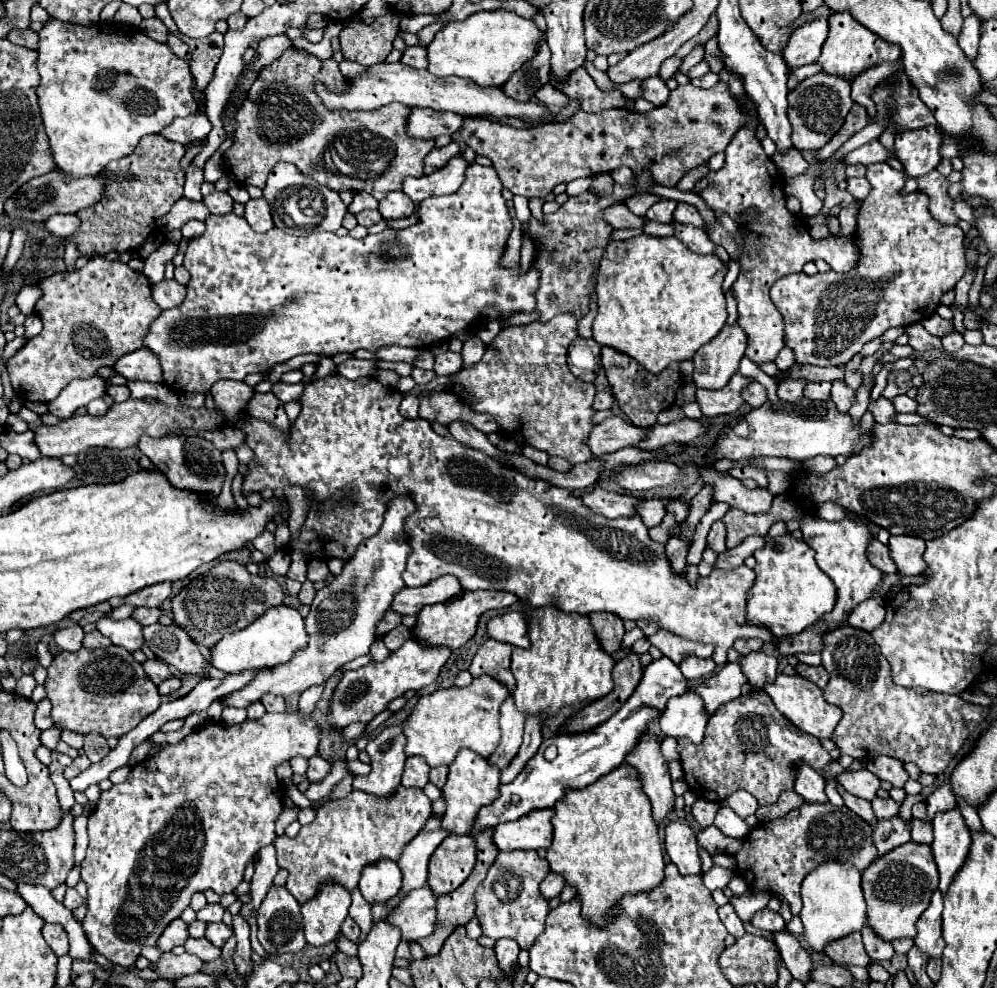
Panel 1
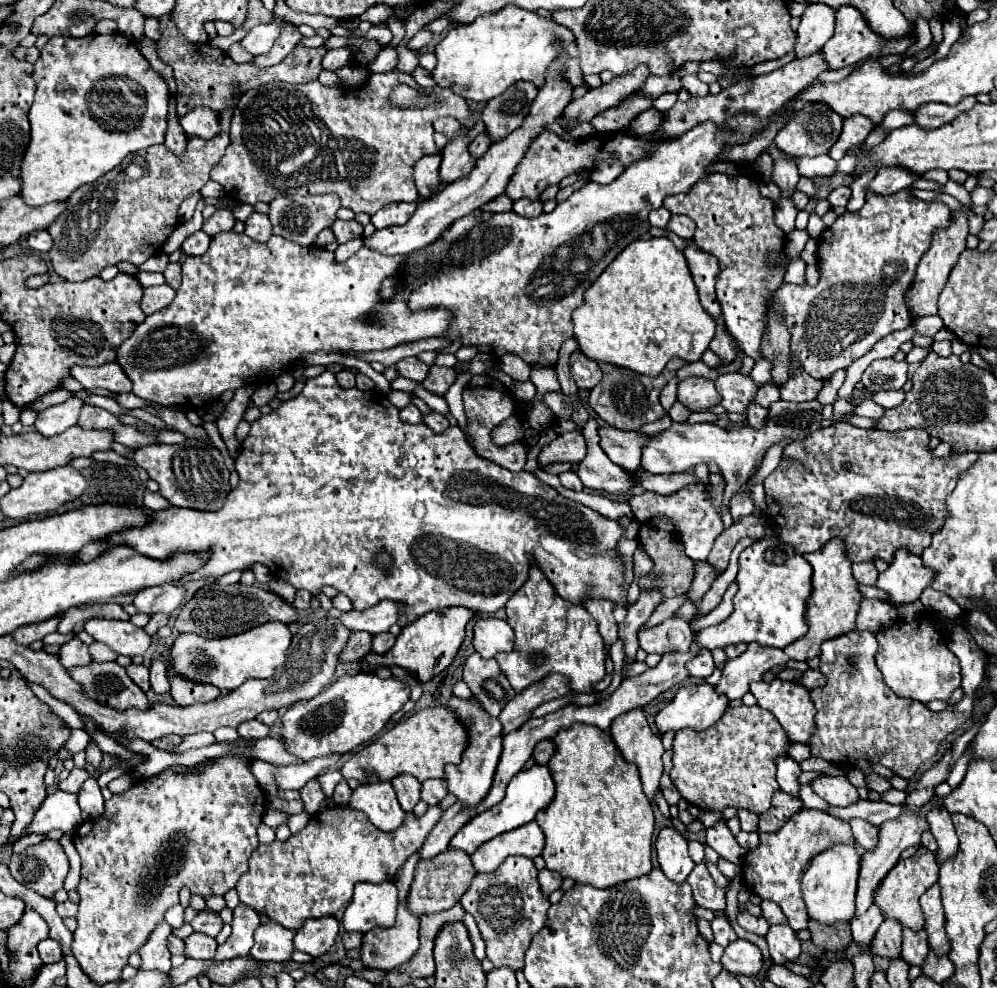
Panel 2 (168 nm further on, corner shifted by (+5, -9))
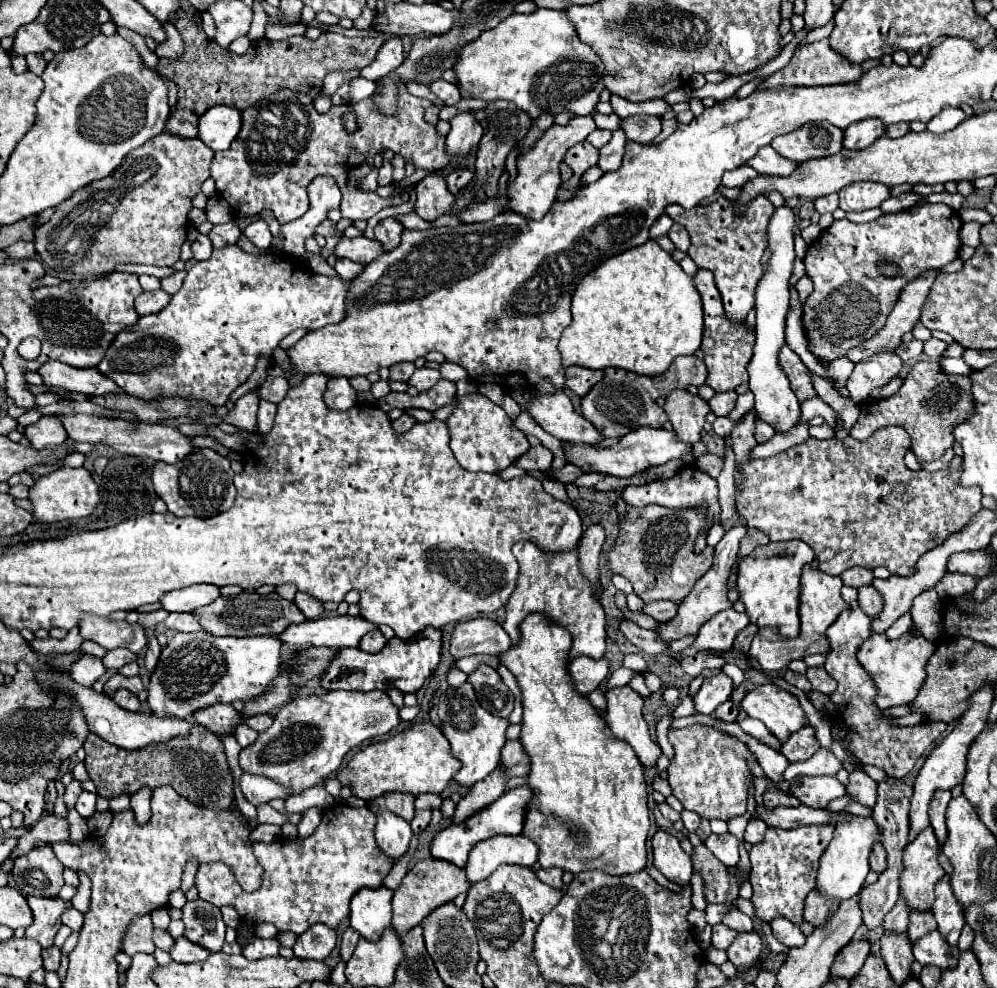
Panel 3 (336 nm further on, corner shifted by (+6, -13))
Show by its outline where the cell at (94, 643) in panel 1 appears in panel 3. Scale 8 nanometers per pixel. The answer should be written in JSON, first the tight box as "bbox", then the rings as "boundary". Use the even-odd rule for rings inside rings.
{"bbox":[103,649,137,669],"boundary":[[[113,649],[113,651],[107,651],[107,655],[103,657],[103,665],[109,669],[109,667],[115,667],[115,669],[121,669],[125,663],[131,663],[135,661],[137,657],[129,651],[129,649]]]}

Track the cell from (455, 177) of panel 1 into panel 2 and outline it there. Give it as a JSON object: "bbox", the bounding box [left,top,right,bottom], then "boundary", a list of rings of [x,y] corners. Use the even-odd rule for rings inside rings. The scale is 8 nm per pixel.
{"bbox":[440,135,476,181],"boundary":[[[458,135],[454,139],[450,139],[446,143],[446,147],[442,149],[442,165],[440,165],[440,177],[442,181],[456,181],[458,177],[464,177],[466,173],[470,173],[470,169],[474,169],[476,159],[470,155],[468,151],[468,137],[466,135]]]}

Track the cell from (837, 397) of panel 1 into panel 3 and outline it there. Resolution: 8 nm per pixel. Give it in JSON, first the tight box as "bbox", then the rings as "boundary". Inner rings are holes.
{"bbox":[737,427,981,575],"boundary":[[[883,427],[879,429],[877,433],[873,433],[869,439],[865,441],[857,441],[853,439],[851,435],[847,435],[845,439],[827,439],[827,441],[819,441],[819,439],[813,439],[809,437],[805,443],[799,443],[799,445],[793,445],[789,447],[787,451],[781,451],[769,459],[753,459],[751,463],[745,465],[743,469],[743,485],[741,485],[741,491],[737,493],[737,509],[741,513],[741,517],[747,521],[747,527],[755,527],[755,529],[761,529],[771,541],[789,541],[789,539],[801,539],[805,541],[817,561],[819,561],[819,569],[827,575],[841,575],[845,569],[851,569],[851,567],[865,567],[865,569],[875,569],[875,567],[885,567],[889,573],[897,573],[897,575],[909,575],[913,573],[913,567],[917,563],[917,559],[927,553],[929,549],[937,547],[939,543],[943,543],[951,533],[959,531],[979,509],[981,509],[981,493],[979,489],[963,489],[959,487],[957,483],[957,475],[953,475],[951,471],[943,469],[943,471],[935,471],[935,473],[929,473],[929,471],[911,471],[907,465],[905,465],[905,453],[911,449],[911,439],[909,439],[909,433],[905,433],[905,429],[901,427]]]}

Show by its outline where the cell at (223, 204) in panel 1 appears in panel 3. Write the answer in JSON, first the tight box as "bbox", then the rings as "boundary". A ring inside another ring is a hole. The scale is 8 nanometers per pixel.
{"bbox":[209,221,241,249],"boundary":[[[229,221],[229,223],[223,223],[223,225],[215,225],[215,227],[209,231],[209,239],[211,239],[211,243],[213,243],[215,249],[237,243],[239,235],[241,235],[241,229],[237,227],[235,221]]]}

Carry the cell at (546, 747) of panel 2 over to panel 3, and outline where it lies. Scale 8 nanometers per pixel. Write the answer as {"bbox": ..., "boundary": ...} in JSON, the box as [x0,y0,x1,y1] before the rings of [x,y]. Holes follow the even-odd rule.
{"bbox":[501,739,531,777],"boundary":[[[519,739],[505,743],[505,747],[501,751],[501,765],[503,763],[505,763],[507,773],[511,777],[515,777],[515,775],[527,775],[531,771],[529,755],[525,753],[525,749],[523,749],[523,745],[521,745]]]}

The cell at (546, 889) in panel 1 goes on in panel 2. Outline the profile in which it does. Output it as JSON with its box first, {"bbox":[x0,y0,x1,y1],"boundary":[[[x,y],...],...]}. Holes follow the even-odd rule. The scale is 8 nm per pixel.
{"bbox":[538,869,562,895],"boundary":[[[542,869],[538,873],[538,881],[540,881],[540,887],[546,895],[550,895],[552,891],[556,891],[560,885],[562,885],[562,877],[558,873],[552,873],[548,869]]]}

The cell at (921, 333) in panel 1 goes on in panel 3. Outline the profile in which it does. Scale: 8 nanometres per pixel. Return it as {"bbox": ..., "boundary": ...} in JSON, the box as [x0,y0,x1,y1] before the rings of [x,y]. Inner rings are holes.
{"bbox":[851,361,973,461],"boundary":[[[919,361],[911,373],[903,379],[901,389],[877,403],[863,403],[861,415],[851,429],[851,437],[867,439],[877,429],[887,425],[899,425],[911,435],[911,449],[919,461],[939,461],[951,445],[951,431],[955,425],[967,421],[973,415],[973,393],[969,375],[947,375],[939,363]]]}

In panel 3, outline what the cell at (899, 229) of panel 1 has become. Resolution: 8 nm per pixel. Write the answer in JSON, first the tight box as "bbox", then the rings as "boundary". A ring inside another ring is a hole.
{"bbox":[803,203,961,361],"boundary":[[[923,203],[899,213],[883,213],[881,217],[869,223],[851,223],[849,219],[835,221],[829,229],[821,231],[821,235],[809,245],[805,257],[805,273],[813,279],[815,291],[803,303],[803,329],[807,335],[807,347],[813,355],[835,361],[845,357],[845,353],[861,341],[867,341],[877,333],[877,329],[885,327],[885,321],[901,293],[901,289],[931,267],[945,267],[953,259],[957,259],[961,249],[959,229],[961,217],[953,211],[953,227],[951,227],[951,207],[943,203]]]}

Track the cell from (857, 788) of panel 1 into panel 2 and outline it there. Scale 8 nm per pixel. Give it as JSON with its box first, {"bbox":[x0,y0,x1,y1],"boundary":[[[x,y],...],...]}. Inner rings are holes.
{"bbox":[810,775,860,807],"boundary":[[[820,775],[810,783],[810,787],[826,803],[836,805],[836,807],[846,807],[846,805],[852,805],[854,801],[860,799],[856,787],[844,775],[838,775],[838,777]]]}

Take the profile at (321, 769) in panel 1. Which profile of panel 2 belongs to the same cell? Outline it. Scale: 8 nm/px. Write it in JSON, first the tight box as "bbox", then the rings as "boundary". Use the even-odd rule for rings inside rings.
{"bbox":[300,779,324,817],"boundary":[[[312,779],[306,783],[306,787],[300,791],[302,793],[302,803],[304,803],[304,811],[312,817],[318,813],[320,805],[324,803],[324,797],[322,797],[322,789],[318,789],[318,781]]]}

